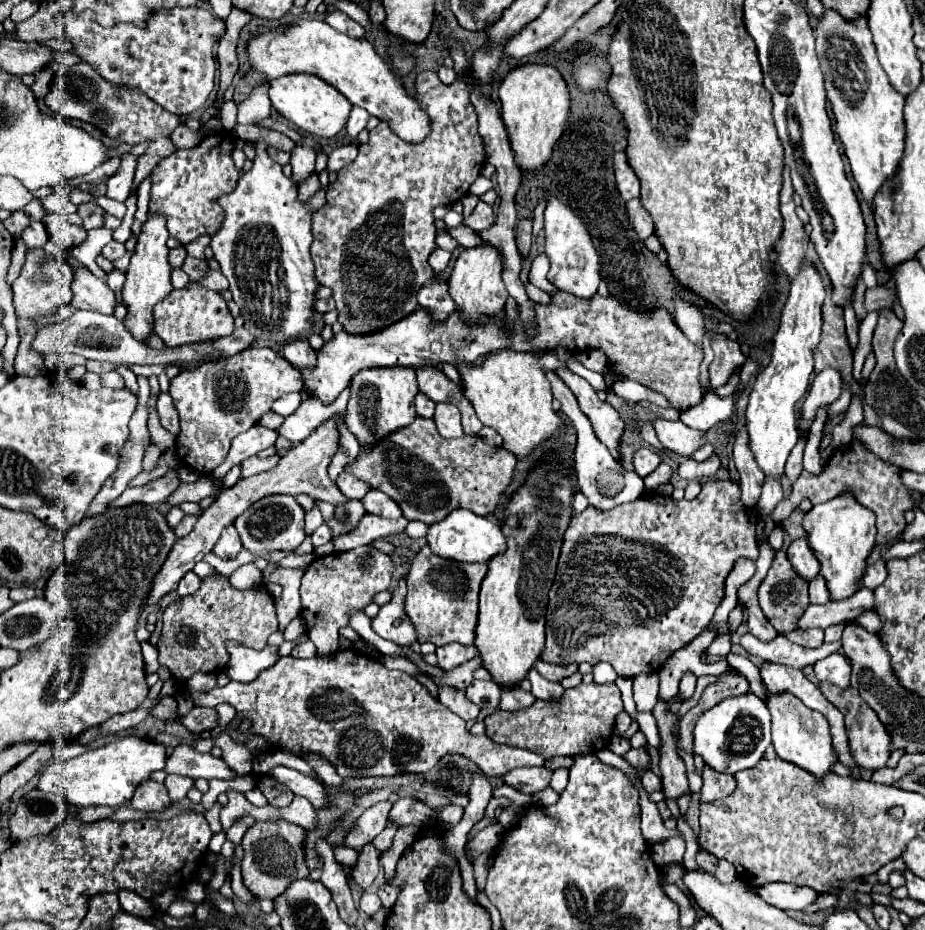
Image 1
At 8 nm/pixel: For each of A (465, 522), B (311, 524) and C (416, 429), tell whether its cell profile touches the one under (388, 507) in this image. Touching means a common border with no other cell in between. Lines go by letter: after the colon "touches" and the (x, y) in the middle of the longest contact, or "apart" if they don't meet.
A: apart
B: apart
C: touches (391, 499)

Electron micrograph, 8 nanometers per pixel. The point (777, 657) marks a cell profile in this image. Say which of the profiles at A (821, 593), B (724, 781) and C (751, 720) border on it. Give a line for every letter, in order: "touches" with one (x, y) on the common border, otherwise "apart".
A: apart
B: apart
C: apart

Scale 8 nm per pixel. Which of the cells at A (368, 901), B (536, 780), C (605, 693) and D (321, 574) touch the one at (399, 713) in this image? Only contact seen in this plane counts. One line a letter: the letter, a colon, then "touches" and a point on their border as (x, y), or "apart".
A: apart
B: touches (522, 767)
C: touches (516, 747)
D: touches (327, 654)

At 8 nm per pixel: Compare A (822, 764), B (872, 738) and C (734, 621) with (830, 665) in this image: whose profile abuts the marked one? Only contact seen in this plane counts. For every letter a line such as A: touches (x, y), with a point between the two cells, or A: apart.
A: apart
B: touches (834, 684)
C: apart

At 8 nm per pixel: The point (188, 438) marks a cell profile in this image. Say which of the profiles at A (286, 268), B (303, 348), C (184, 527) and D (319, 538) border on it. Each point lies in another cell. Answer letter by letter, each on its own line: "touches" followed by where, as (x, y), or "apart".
A: touches (267, 346)
B: touches (288, 361)
C: apart
D: apart

